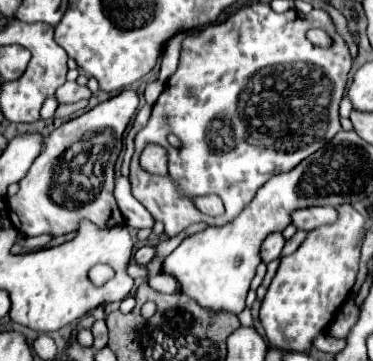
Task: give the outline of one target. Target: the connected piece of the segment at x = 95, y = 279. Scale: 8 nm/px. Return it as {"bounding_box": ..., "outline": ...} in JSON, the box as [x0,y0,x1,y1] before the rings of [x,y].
{"bounding_box":[89,265,114,286],"outline":[[[98,265],[97,267],[94,266],[90,271],[89,271],[89,278],[92,281],[93,284],[97,285],[97,286],[101,286],[104,283],[106,283],[109,278],[111,278],[111,275],[114,274],[114,272],[112,271],[107,271],[105,270],[104,273],[104,267],[101,265]]]}

